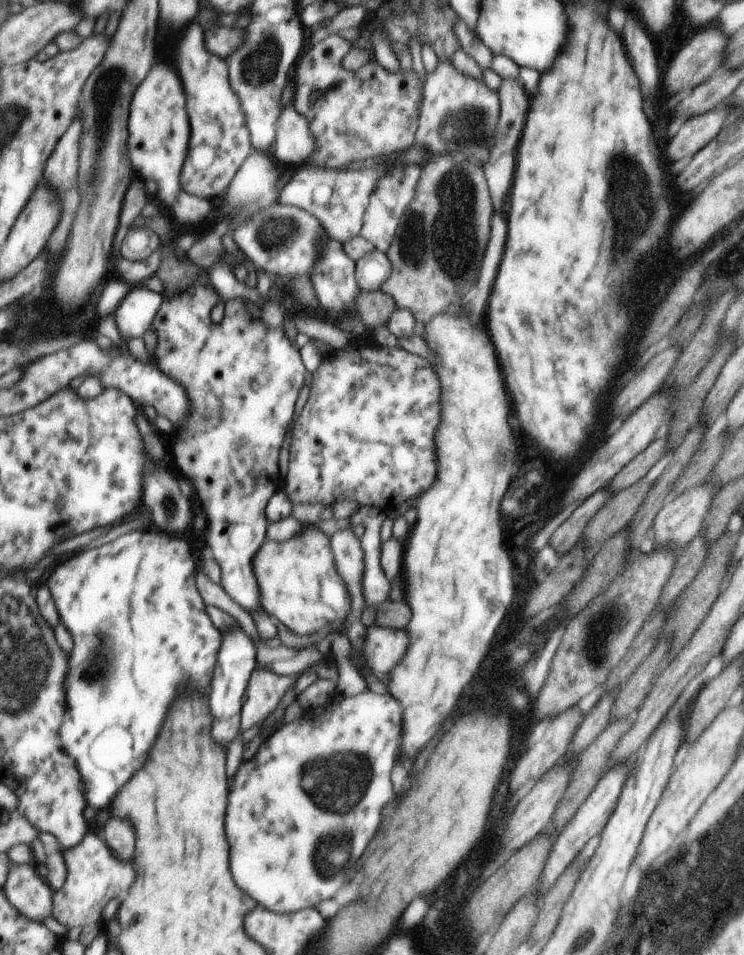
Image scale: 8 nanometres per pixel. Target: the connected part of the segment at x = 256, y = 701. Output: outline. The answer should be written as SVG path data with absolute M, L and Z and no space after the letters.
M259 664L249 686L250 696L243 712L243 730L264 722L278 708L290 686L295 686L302 675L284 676L276 674L267 665Z

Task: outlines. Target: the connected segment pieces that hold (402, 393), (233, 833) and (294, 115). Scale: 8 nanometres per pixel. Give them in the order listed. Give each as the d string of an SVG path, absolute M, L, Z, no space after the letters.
M355 338L350 345L346 345L344 350L338 350L336 358L330 357L322 363L319 371L315 372L311 393L301 415L297 418L294 426L294 436L292 436L289 462L289 472L286 478L286 491L290 495L294 504L323 504L326 507L334 506L342 500L357 500L359 506L376 506L382 508L386 514L391 514L393 509L406 502L414 500L418 494L422 494L436 478L436 452L434 452L434 426L438 426L441 419L441 386L439 376L432 369L429 360L423 356L408 352L402 347L389 348L380 345L374 340L366 338Z
M365 690L356 696L346 696L342 692L337 692L328 706L318 708L314 712L314 718L299 718L292 721L292 724L283 726L262 746L258 751L258 756L254 760L248 760L242 764L236 782L234 782L234 792L230 794L230 812L228 812L228 832L230 832L230 844L236 848L232 856L234 864L234 876L246 892L250 892L260 904L266 904L266 908L274 908L274 912L296 912L304 908L312 908L322 904L324 900L332 900L338 894L338 886L346 886L350 868L358 862L362 852L366 850L366 844L372 840L374 832L378 830L382 822L382 808L394 798L394 786L390 780L394 758L396 758L396 748L400 746L400 730L402 730L402 706L398 700L386 696L386 694L376 694Z
M295 106L282 114L277 143L268 152L286 167L300 168L317 150L317 140L309 118Z

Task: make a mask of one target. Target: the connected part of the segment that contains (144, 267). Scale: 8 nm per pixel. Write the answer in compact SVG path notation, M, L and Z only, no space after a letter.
M160 248L143 261L133 261L122 257L117 260L117 274L125 283L132 286L144 284L151 276L154 276L162 266L162 250Z

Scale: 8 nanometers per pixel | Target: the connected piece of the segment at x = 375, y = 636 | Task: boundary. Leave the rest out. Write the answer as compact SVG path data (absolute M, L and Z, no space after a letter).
M370 625L367 632L361 648L362 654L358 656L356 650L352 650L349 658L352 658L356 668L360 668L360 662L364 662L364 668L370 672L388 676L404 658L410 638L404 630L382 628L380 625Z

